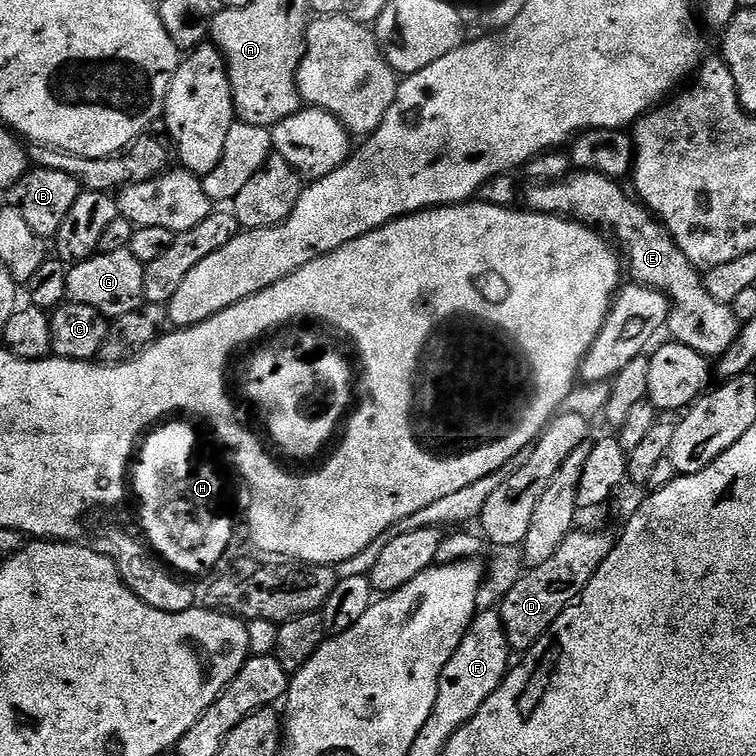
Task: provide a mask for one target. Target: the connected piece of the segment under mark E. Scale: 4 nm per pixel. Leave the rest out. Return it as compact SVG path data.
M573 170L562 179L549 184L529 183L525 192L523 189L522 200L528 203L525 205L533 212L547 212L549 216L579 220L580 223L587 224L597 230L603 229L618 245L623 263L626 265L627 275L629 272L632 275L629 277L635 283L643 284L646 288L654 288L668 297L671 308L666 328L667 331L672 331L671 339L675 343L690 346L690 350L698 350L706 358L719 358L736 341L736 336L742 327L741 321L737 320L729 305L719 304L714 298L710 298L701 273L688 261L686 254L682 254L682 250L672 240L667 228L648 211L643 203L637 202L631 195L628 197L616 184L619 183L613 177L604 176L601 172Z

